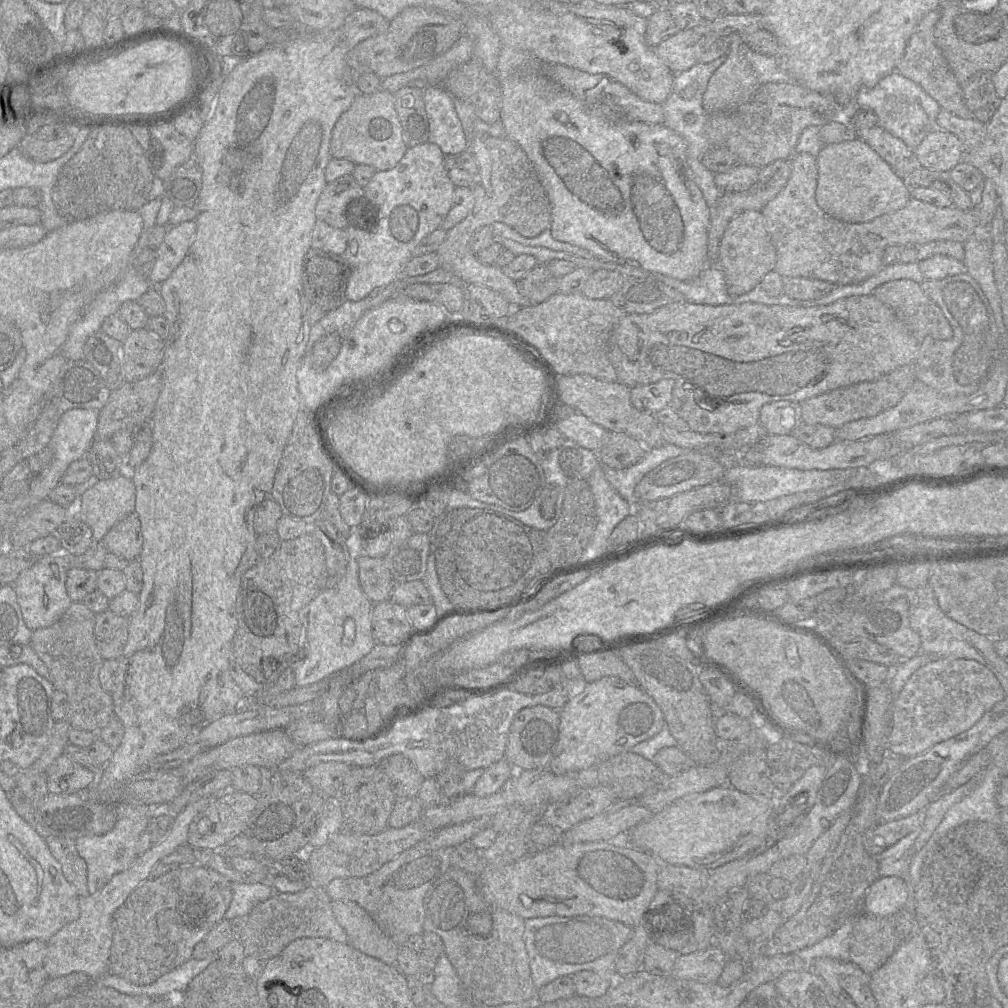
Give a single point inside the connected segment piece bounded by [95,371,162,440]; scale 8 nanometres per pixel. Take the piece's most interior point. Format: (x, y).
(128, 407)

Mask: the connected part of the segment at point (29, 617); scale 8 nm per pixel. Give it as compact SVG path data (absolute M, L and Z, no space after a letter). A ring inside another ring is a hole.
M64 553L44 555L24 570L13 583L23 620L32 631L53 625L71 605L72 600L66 590L69 567L70 557Z

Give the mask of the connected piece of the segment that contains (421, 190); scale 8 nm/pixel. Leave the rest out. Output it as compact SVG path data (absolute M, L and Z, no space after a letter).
M431 142L407 147L401 160L392 169L374 173L363 188L364 198L356 207L354 221L346 227L346 249L341 255L348 265L346 300L360 301L374 289L388 285L403 274L405 264L414 255L420 241L440 228L451 209L455 187L444 168L444 154L438 145Z

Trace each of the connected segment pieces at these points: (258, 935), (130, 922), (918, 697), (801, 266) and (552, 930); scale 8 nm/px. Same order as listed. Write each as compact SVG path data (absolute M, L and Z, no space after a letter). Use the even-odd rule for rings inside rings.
M309 884L302 891L276 893L258 904L248 915L247 924L239 936L245 955L266 962L279 955L292 941L303 937L321 937L348 943L345 930L333 914L331 901L324 888Z
M198 864L179 867L157 879L146 880L113 915L108 973L136 985L149 985L183 965L192 959L196 944L204 942L208 933L224 920L232 897L232 883L227 878Z
M930 660L913 673L894 700L888 755L914 757L965 733L976 726L1004 697L1004 690L993 672L975 660Z
M807 152L794 153L790 162L791 174L786 185L761 210L765 228L777 251L774 270L782 277L816 278L836 285L858 284L885 267L882 258L887 247L939 240L963 243L974 233L980 221L977 206L970 210L955 206L937 207L911 197L902 209L869 222L843 222L825 213L816 202L816 156Z
M548 916L525 920L523 939L535 989L580 971L592 971L615 982L618 980L615 961L632 930L630 926L601 916Z

